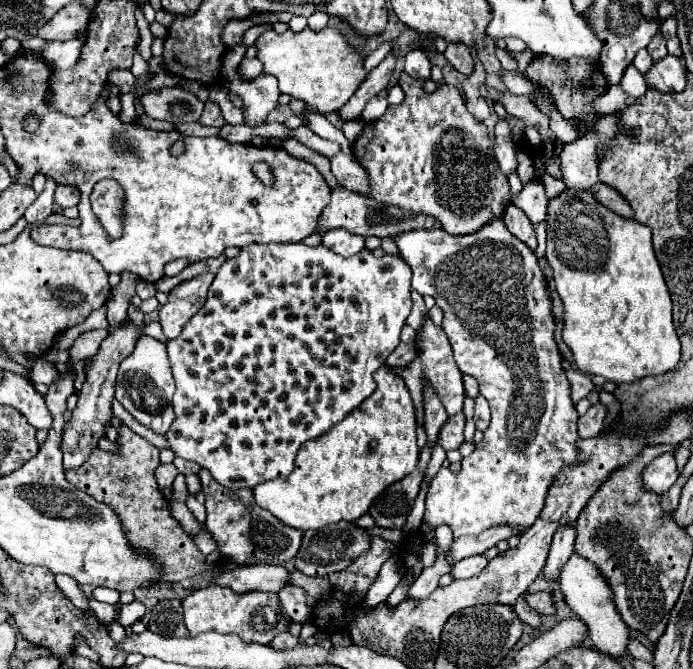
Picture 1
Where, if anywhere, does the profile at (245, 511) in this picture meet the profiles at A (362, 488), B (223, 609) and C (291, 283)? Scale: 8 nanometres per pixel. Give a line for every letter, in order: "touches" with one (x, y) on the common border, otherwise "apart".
A: touches (272, 513)
B: apart
C: touches (220, 483)

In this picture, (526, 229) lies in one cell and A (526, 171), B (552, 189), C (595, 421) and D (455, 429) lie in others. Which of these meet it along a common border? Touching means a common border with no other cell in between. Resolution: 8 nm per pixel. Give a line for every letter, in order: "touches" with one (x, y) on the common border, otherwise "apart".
A: apart
B: apart
C: apart
D: apart

